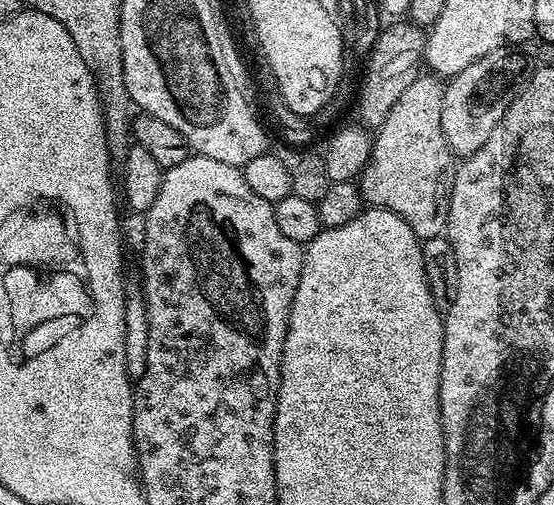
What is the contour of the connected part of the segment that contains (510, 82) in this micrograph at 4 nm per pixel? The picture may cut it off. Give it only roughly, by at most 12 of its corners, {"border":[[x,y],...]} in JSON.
{"border":[[506,46],[452,76],[443,134],[461,158],[499,126],[530,75]]}

